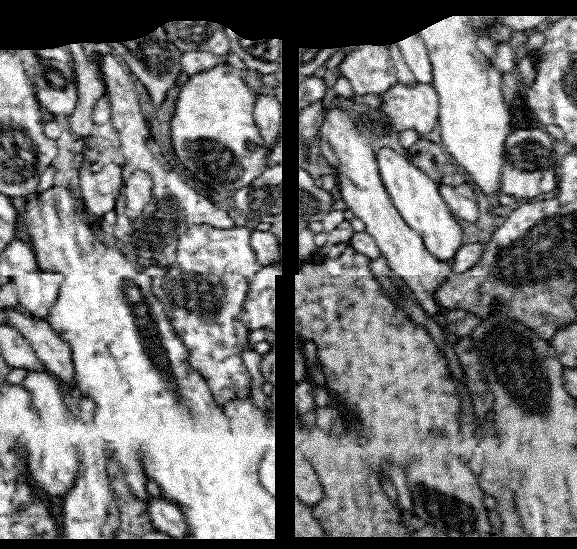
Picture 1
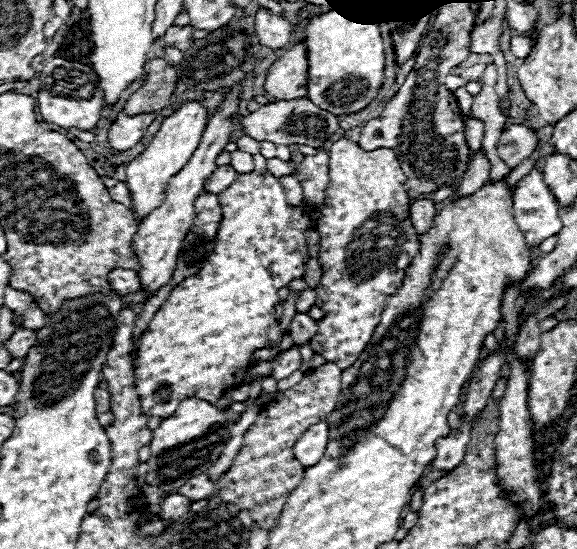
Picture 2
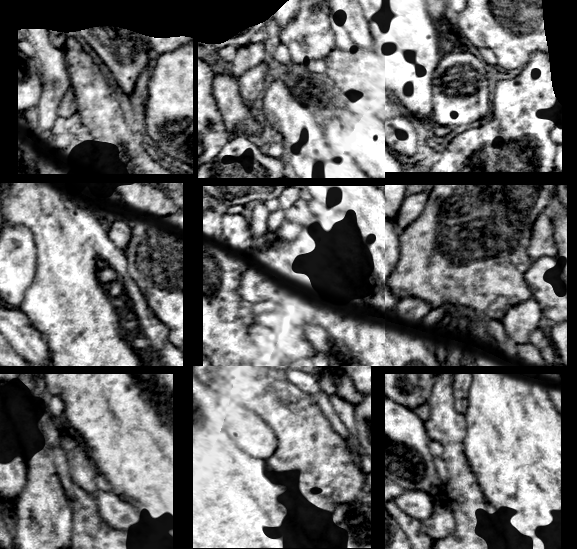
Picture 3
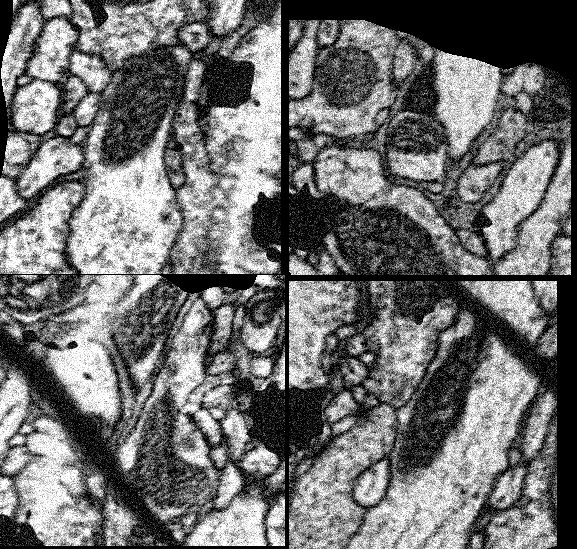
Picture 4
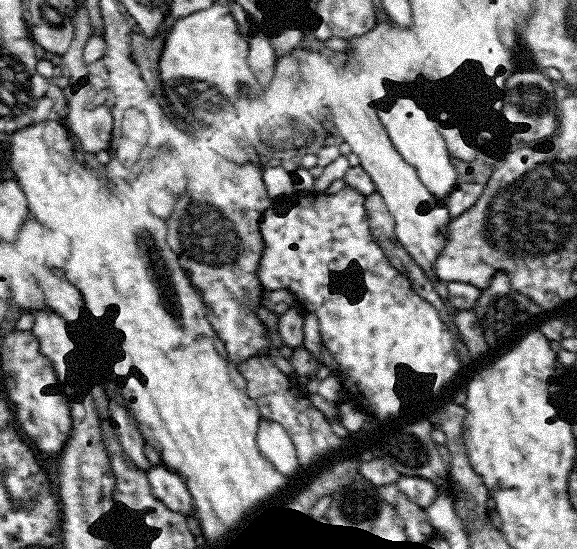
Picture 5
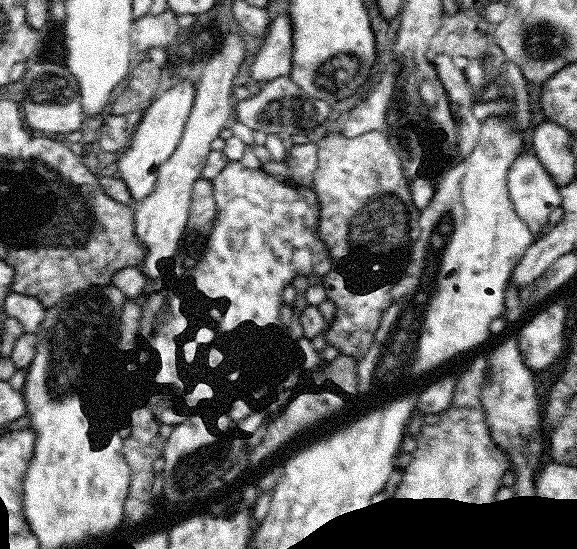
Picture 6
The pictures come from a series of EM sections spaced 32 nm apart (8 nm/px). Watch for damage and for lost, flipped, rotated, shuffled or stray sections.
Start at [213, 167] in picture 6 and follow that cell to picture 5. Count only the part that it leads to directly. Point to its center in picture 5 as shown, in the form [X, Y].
[355, 178]

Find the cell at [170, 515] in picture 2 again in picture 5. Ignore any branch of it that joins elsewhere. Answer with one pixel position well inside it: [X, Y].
[423, 493]

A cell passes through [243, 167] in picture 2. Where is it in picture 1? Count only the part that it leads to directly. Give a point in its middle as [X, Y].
[340, 235]

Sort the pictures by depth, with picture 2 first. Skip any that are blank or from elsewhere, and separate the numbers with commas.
2, 4, 6, 3, 1, 5

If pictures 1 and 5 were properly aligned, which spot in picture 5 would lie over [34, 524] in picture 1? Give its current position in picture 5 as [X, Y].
[28, 480]

